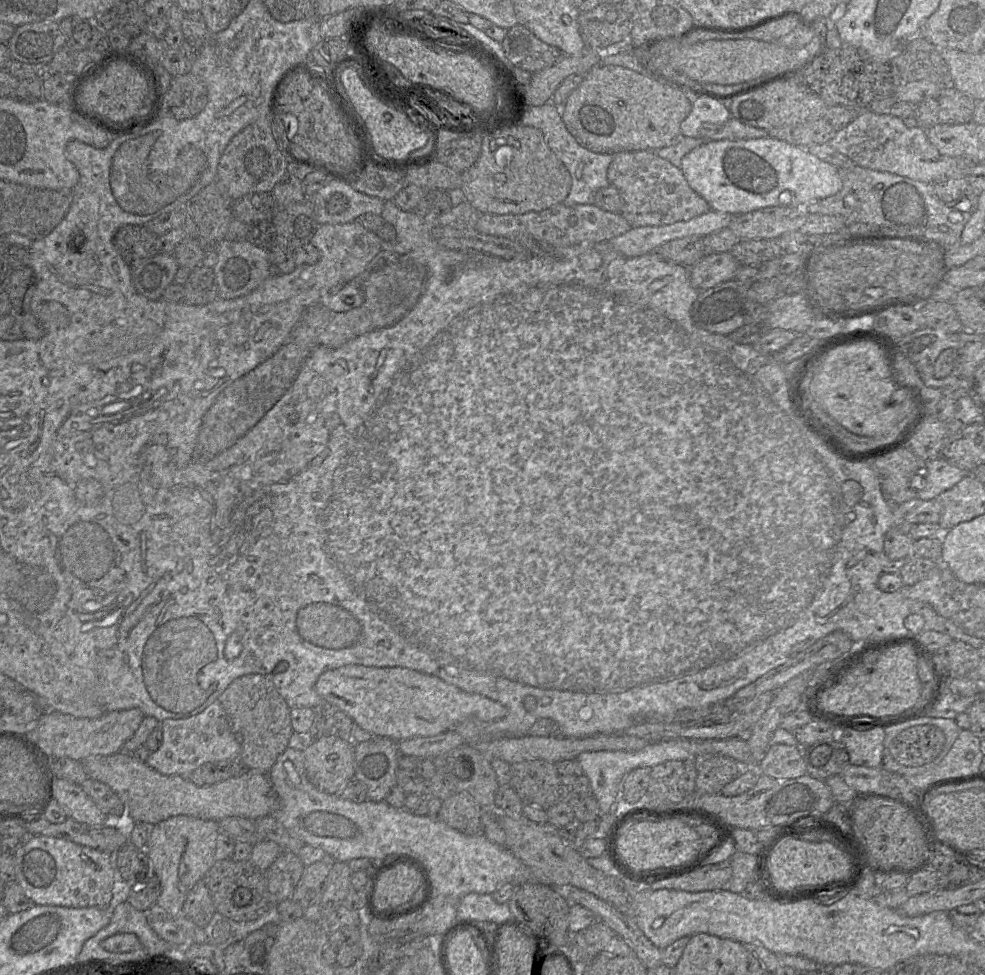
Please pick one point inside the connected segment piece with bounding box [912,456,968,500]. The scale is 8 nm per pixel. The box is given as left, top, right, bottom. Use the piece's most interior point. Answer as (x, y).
(938, 475)

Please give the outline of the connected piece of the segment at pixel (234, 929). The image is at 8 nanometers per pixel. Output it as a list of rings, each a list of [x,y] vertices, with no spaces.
[[[277,905],[254,921],[236,922],[215,912],[210,922],[203,928],[207,943],[224,950],[230,944],[244,939],[251,932],[268,923],[279,923]]]

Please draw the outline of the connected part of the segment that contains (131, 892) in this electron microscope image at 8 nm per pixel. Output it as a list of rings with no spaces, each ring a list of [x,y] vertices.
[[[156,874],[145,875],[139,881],[126,883],[123,896],[135,909],[147,912],[156,903],[160,894],[160,880]]]

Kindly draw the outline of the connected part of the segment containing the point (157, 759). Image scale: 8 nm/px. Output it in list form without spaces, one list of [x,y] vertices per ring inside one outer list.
[[[217,699],[197,715],[185,719],[166,719],[160,727],[161,746],[150,753],[146,764],[161,774],[186,777],[205,763],[230,761],[240,755],[240,743]]]

